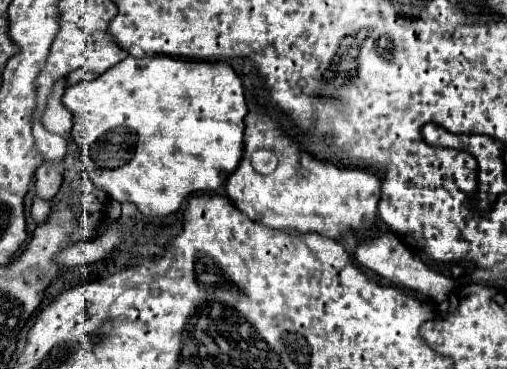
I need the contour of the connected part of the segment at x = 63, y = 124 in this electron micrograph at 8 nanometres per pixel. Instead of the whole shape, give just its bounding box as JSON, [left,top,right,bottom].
[41,78,73,138]

